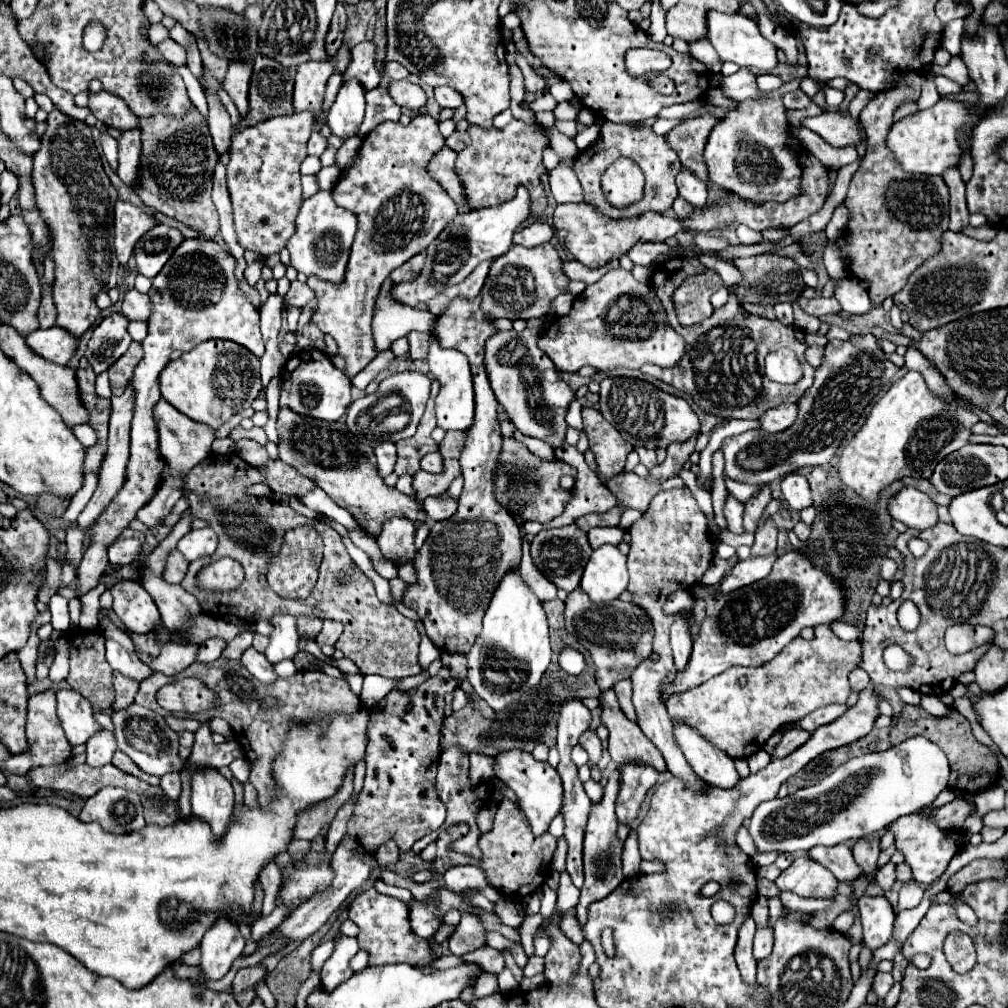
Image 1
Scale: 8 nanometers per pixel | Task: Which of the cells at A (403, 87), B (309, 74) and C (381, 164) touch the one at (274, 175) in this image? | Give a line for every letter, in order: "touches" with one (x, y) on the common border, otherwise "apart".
A: apart
B: touches (307, 111)
C: apart

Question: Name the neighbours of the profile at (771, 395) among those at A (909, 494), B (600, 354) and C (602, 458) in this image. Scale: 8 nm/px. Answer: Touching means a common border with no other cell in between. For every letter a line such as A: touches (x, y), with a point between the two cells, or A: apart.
A: apart
B: touches (672, 328)
C: apart

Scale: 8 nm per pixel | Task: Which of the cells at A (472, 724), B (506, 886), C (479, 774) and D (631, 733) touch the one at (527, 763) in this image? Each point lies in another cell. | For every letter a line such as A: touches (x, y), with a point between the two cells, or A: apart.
A: touches (513, 749)
B: touches (529, 825)
C: touches (493, 768)
D: apart

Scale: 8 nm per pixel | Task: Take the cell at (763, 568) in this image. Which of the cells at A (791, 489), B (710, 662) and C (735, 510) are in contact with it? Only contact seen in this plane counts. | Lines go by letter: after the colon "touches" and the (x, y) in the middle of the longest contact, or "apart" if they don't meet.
A: apart
B: touches (752, 583)
C: apart

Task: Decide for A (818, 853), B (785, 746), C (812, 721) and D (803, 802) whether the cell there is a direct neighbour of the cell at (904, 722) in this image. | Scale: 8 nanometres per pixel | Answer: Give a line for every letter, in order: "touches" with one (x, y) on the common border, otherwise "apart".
A: apart
B: apart
C: apart
D: touches (934, 744)

